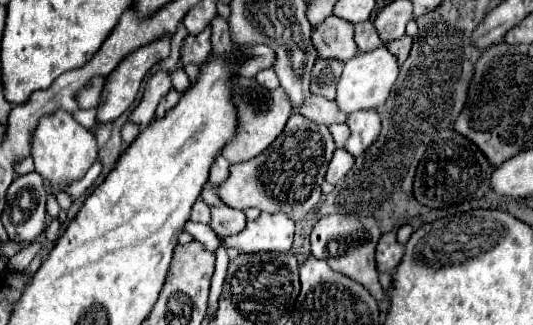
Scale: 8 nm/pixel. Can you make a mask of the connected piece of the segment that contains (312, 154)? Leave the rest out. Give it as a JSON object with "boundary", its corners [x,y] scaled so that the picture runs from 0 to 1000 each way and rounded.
{"boundary":[[[546,354],[531,409],[482,483],[430,514],[430,545],[403,582],[415,618],[437,643],[482,637],[501,655],[535,655],[565,680],[598,618],[602,563],[629,440],[610,385],[595,385],[565,354]]]}

